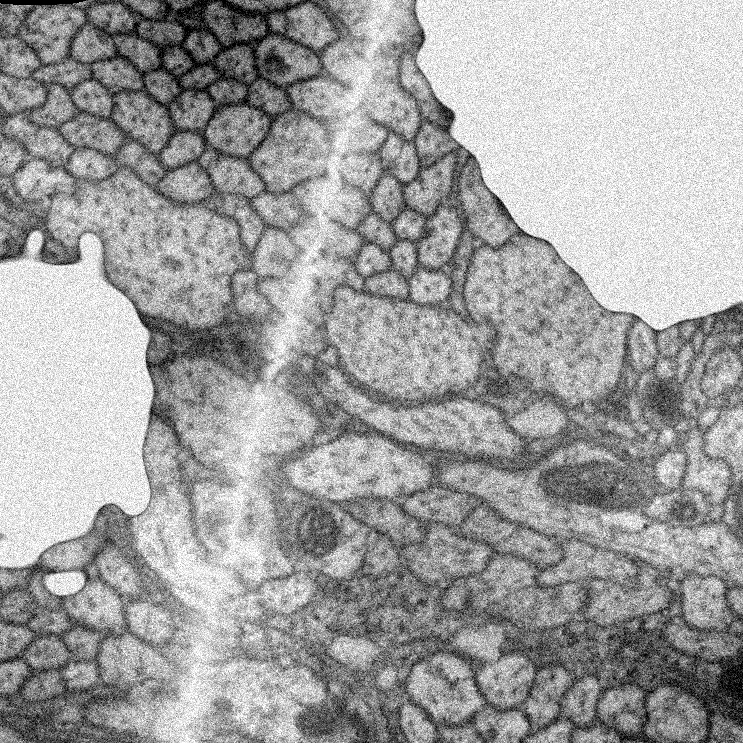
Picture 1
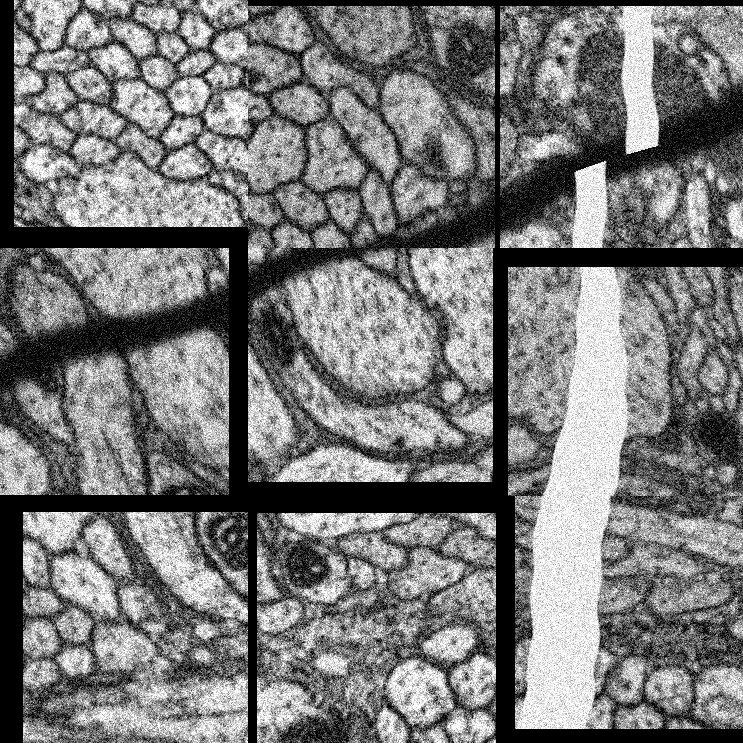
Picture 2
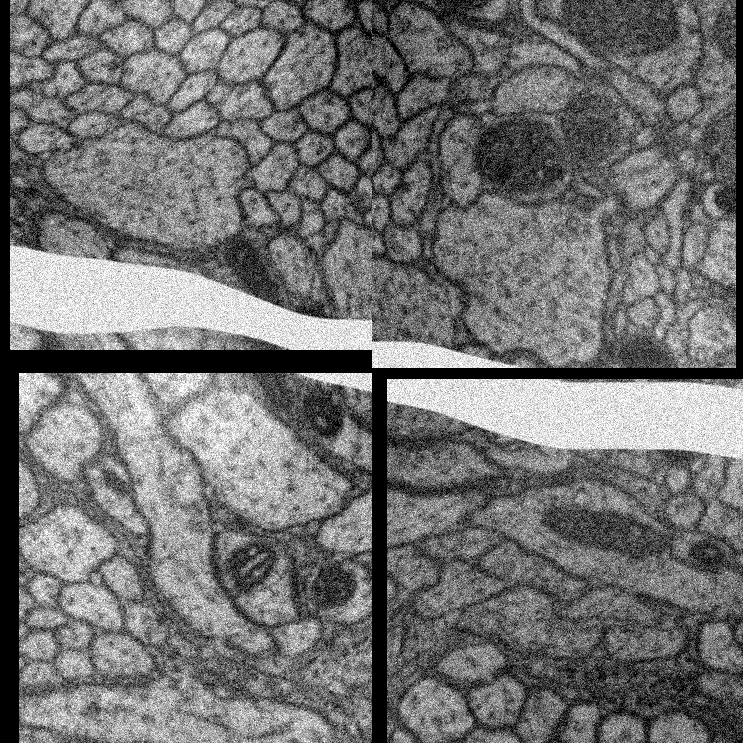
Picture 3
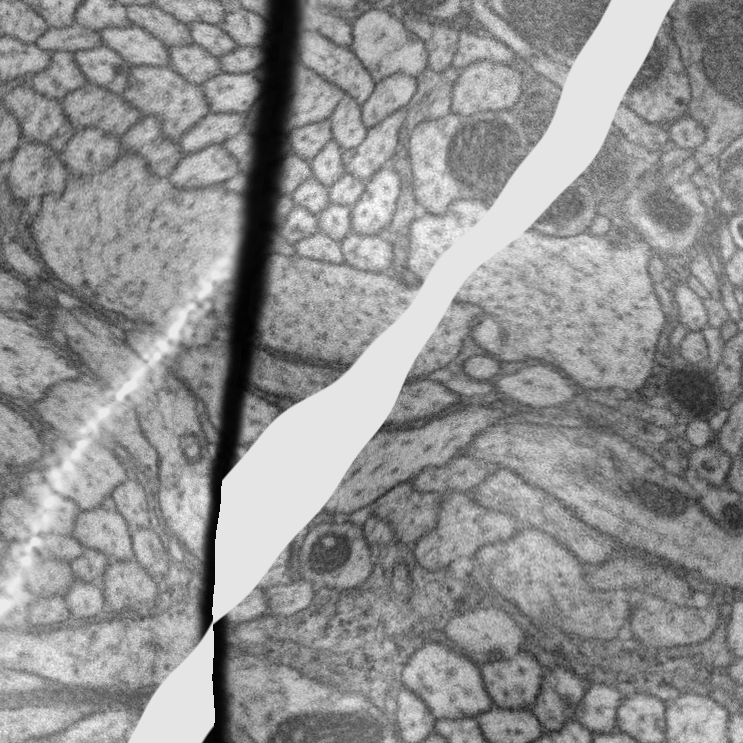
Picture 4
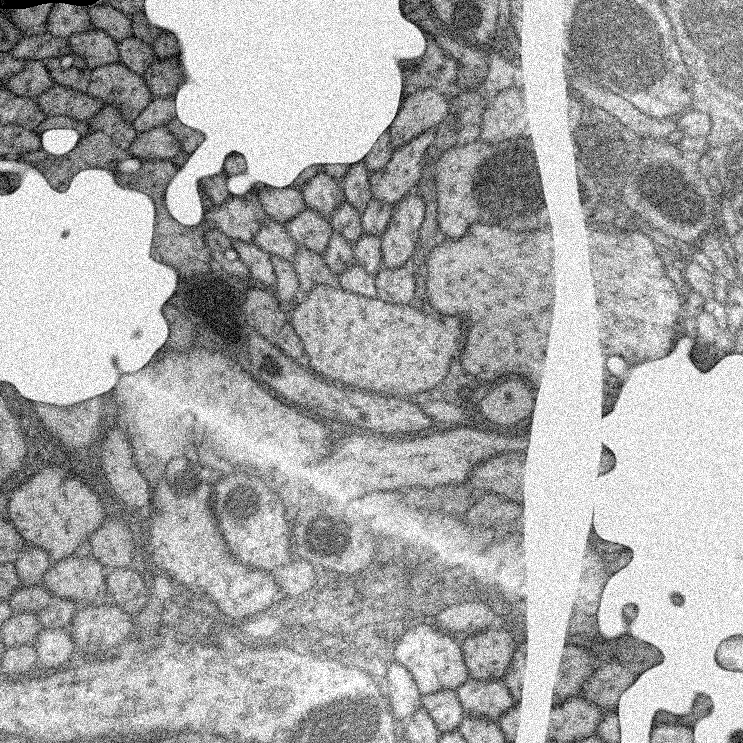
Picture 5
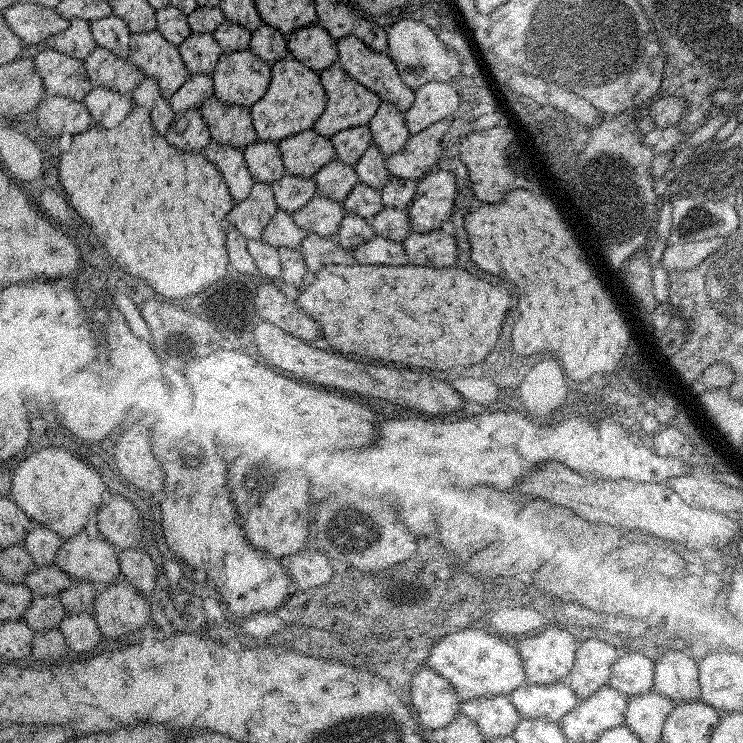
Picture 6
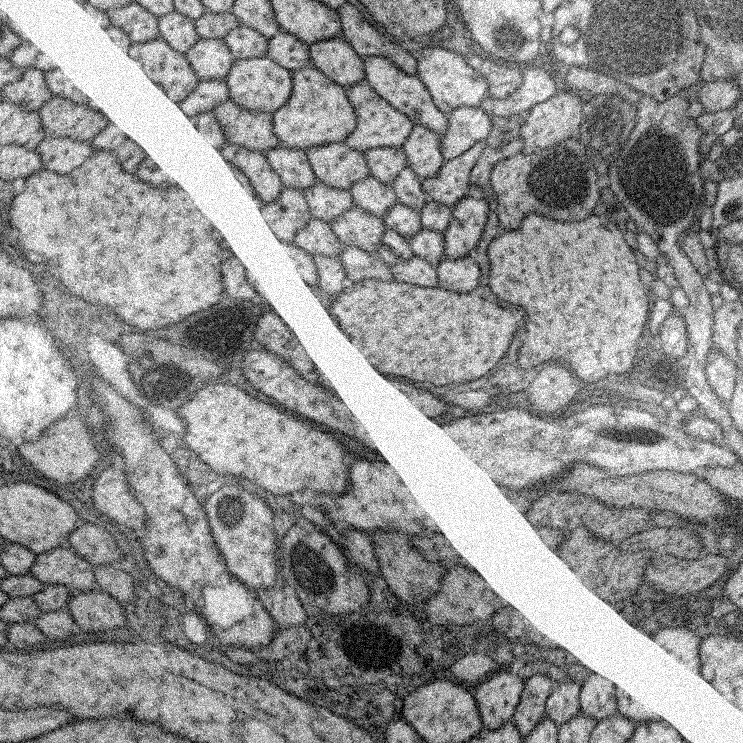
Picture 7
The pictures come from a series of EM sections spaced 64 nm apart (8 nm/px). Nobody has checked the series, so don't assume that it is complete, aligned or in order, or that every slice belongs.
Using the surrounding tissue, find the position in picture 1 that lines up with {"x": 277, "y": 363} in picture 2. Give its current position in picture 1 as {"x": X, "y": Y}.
{"x": 314, "y": 387}

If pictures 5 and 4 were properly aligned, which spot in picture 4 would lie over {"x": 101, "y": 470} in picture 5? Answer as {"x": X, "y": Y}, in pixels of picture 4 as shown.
{"x": 116, "y": 435}

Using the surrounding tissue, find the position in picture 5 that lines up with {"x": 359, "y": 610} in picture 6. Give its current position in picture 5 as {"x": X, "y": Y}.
{"x": 343, "y": 605}

